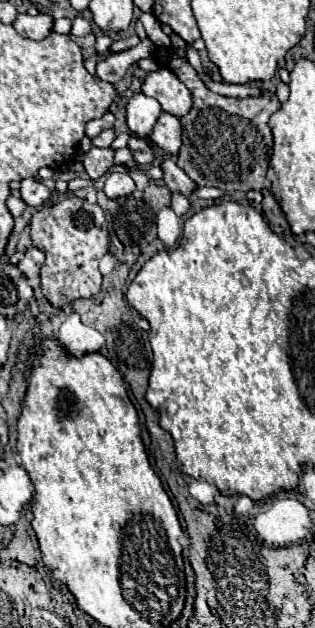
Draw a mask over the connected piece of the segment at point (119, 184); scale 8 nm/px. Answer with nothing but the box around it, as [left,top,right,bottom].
[103,172,135,198]

